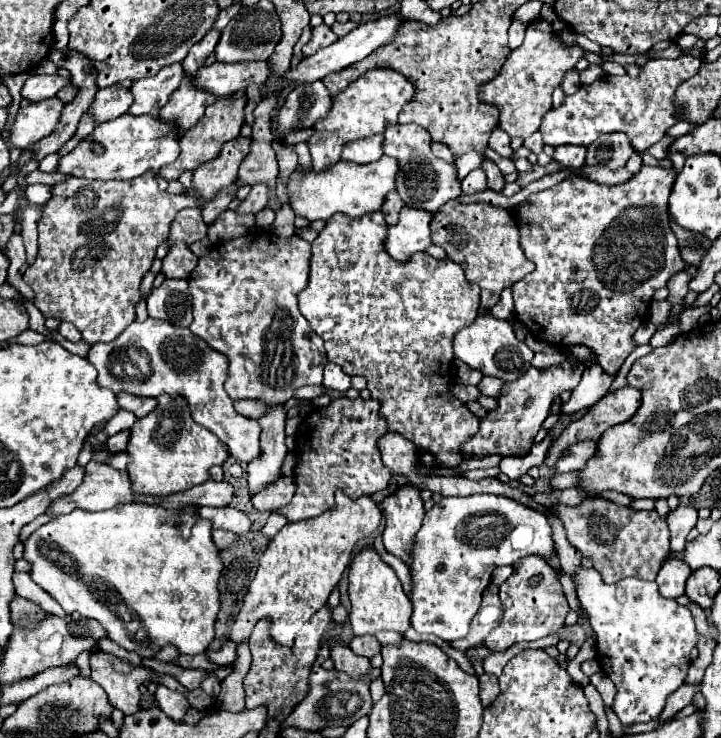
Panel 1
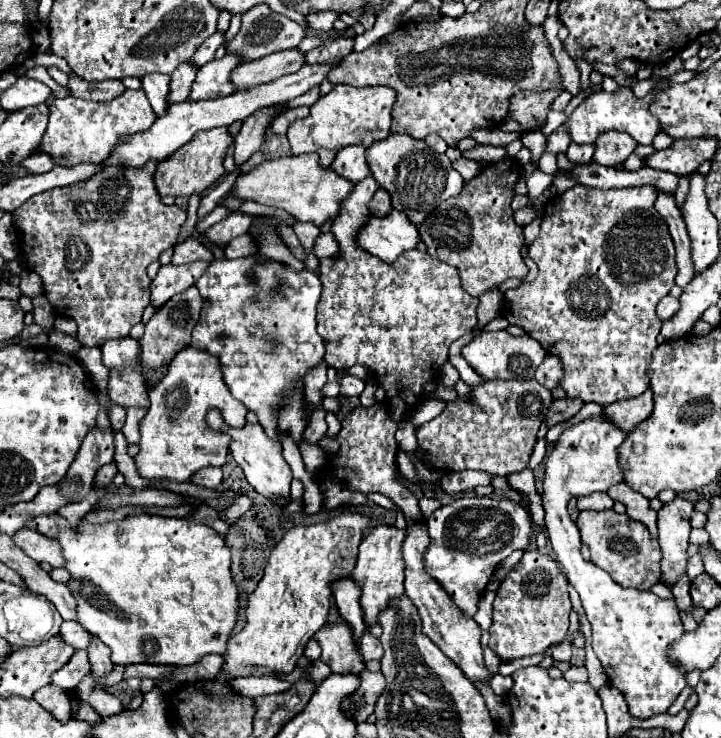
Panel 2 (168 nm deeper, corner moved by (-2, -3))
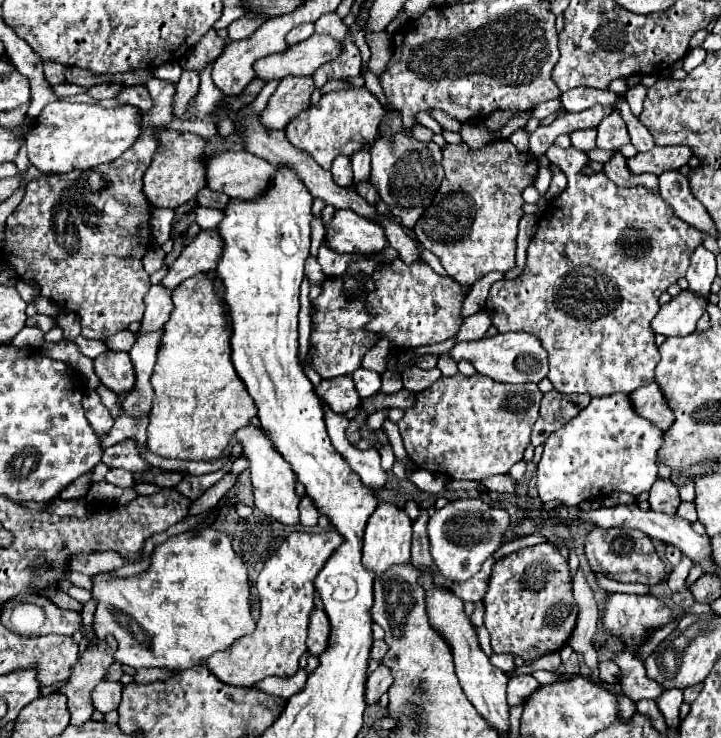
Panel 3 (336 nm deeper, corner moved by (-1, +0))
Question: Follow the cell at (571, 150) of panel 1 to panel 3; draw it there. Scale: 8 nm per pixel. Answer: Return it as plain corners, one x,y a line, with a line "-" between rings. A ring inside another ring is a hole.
585,128
585,130
575,130
571,134
571,142
575,148
587,152
591,148
595,148
595,136
597,136
597,130
595,128

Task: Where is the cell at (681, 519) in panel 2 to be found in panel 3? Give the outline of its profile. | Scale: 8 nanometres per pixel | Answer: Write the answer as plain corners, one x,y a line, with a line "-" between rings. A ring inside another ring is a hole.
661,476
655,480
655,484
649,490
649,504
651,510
655,512
665,512
665,514
673,514
677,512
681,498
677,492
677,486
671,480
663,480

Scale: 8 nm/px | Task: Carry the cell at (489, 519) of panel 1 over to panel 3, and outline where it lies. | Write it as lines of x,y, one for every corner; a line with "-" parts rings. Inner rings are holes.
465,498
449,502
441,510
437,510
427,524
433,562
437,564
437,568
445,578
465,582
475,572
479,572
483,560
495,554
495,550
501,546
503,530
507,528
509,528
509,514
499,508
489,508
489,504
485,504
483,500

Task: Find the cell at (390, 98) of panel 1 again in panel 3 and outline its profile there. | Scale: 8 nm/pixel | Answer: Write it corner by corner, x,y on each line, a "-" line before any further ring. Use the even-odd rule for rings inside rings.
349,88
327,92
317,106
311,106
311,110
307,110
307,114
299,114
295,122
289,122
285,132
295,148
307,152
321,168
329,170
335,156
351,156
353,152
361,150
363,144
373,142
383,116
385,110
367,88

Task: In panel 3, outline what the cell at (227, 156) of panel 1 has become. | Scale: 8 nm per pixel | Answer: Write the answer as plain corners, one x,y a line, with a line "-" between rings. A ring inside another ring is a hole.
287,76
281,80
277,92
263,110
263,126
285,128
295,116
309,110
311,94
315,90
311,76

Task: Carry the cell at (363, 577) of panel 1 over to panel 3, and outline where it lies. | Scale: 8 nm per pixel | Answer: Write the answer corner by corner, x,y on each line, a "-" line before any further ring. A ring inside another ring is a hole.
381,502
375,512
371,514
367,528
365,528
365,540
363,540
363,564
373,570
375,574
381,574
383,570
395,566
395,564
407,564
411,548
411,520
409,516
395,504

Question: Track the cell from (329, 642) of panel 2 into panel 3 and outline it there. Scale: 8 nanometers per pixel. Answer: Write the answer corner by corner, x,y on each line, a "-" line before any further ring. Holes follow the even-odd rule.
315,606
309,616
309,638
307,638
307,650
313,656
319,656
327,648
327,634
329,634
329,622
327,614
321,606

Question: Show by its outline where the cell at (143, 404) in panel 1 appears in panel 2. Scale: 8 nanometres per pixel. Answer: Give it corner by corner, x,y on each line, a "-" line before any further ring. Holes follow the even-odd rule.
110,373
108,395
120,407
140,407
148,409
148,389
140,373

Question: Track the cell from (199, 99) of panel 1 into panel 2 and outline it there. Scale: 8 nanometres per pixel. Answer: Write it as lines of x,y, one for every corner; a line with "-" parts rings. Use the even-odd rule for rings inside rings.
224,55
218,61
210,61
206,63
190,89
188,101
204,101
204,99
218,99
218,97
226,97
230,93
234,93
232,83
230,83
230,71
240,63
238,57
232,55

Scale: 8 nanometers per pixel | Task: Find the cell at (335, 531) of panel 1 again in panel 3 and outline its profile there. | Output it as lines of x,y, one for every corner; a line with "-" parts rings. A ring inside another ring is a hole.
333,530
321,534
293,532
281,548
271,556
257,576
257,590
261,600
261,618
253,634
237,640
229,650
215,652
207,658
207,668
225,684
255,686
267,676
289,678
299,670
299,658
305,654
309,614
313,610
313,580
327,562
327,558
341,544
341,536

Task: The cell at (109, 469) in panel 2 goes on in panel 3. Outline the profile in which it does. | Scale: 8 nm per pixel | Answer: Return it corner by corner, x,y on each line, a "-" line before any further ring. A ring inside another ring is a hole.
83,474
83,478
77,478
75,482
71,482
71,486
67,486
67,488
59,494
59,498
61,498
61,500
85,498
89,486
91,486
91,474

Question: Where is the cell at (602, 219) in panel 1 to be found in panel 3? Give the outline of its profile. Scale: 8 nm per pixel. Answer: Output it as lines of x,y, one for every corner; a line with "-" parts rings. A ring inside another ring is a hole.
597,172
591,176
577,174
577,176
567,176
567,178
569,178
569,186
565,188
565,192
559,198
551,200
547,210
539,216
537,232
527,248
527,264
525,264
523,274
517,276
515,280
495,282
489,290
489,296
485,300
483,310
491,316
491,322
499,332
523,330
523,332
537,336
543,342
543,348
549,352
549,376
547,378
551,380
551,384
557,392
563,392
563,394
587,392
591,396
605,396
605,394
615,394
615,392
633,392
633,390
647,386
655,380
655,366
659,362
659,352
655,346
655,334
651,334
651,320
659,312
657,300
671,284
675,284
679,278
685,276
689,262
691,262
691,254
695,252
695,246
703,244
703,234
697,228
693,228
691,224
677,218
673,208
661,198
659,192
653,192
645,186
619,188
611,180
607,180
603,172

